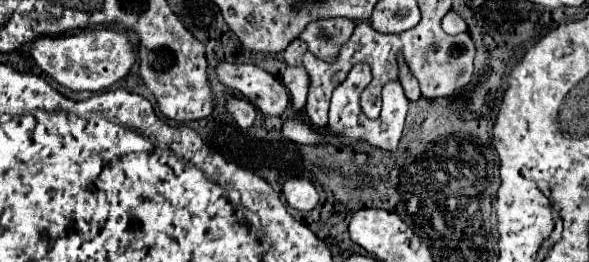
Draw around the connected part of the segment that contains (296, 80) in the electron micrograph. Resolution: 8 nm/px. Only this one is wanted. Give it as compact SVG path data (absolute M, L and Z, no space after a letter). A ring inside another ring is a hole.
M286 68L282 74L282 82L286 90L290 92L292 106L296 112L300 112L306 104L306 94L308 94L308 74L304 68Z

